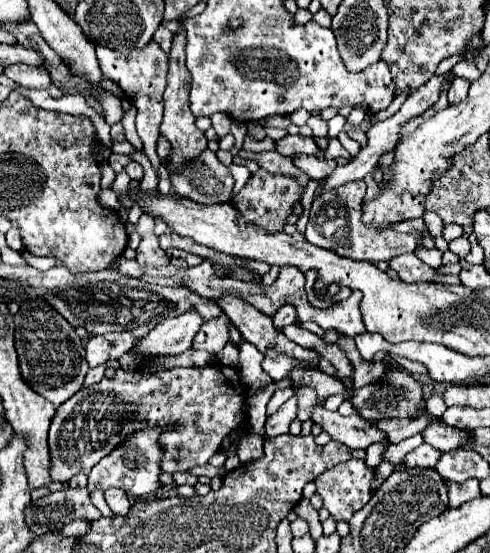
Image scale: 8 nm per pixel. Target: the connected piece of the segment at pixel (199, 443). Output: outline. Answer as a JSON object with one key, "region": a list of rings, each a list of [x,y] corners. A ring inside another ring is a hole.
{"region":[[[208,365],[208,367],[194,367],[194,369],[170,369],[170,371],[156,371],[156,373],[144,373],[144,371],[122,371],[116,369],[114,379],[102,379],[94,387],[82,387],[76,395],[72,395],[68,401],[64,401],[50,425],[48,431],[48,449],[50,449],[50,475],[52,481],[68,483],[78,473],[88,473],[104,455],[108,455],[126,435],[132,431],[142,429],[144,425],[160,425],[168,427],[174,425],[172,431],[166,431],[160,437],[160,443],[164,443],[164,459],[162,469],[166,473],[176,471],[188,471],[196,465],[208,463],[212,455],[218,453],[222,439],[238,429],[246,421],[246,389],[240,381],[240,373],[234,367]]]}

